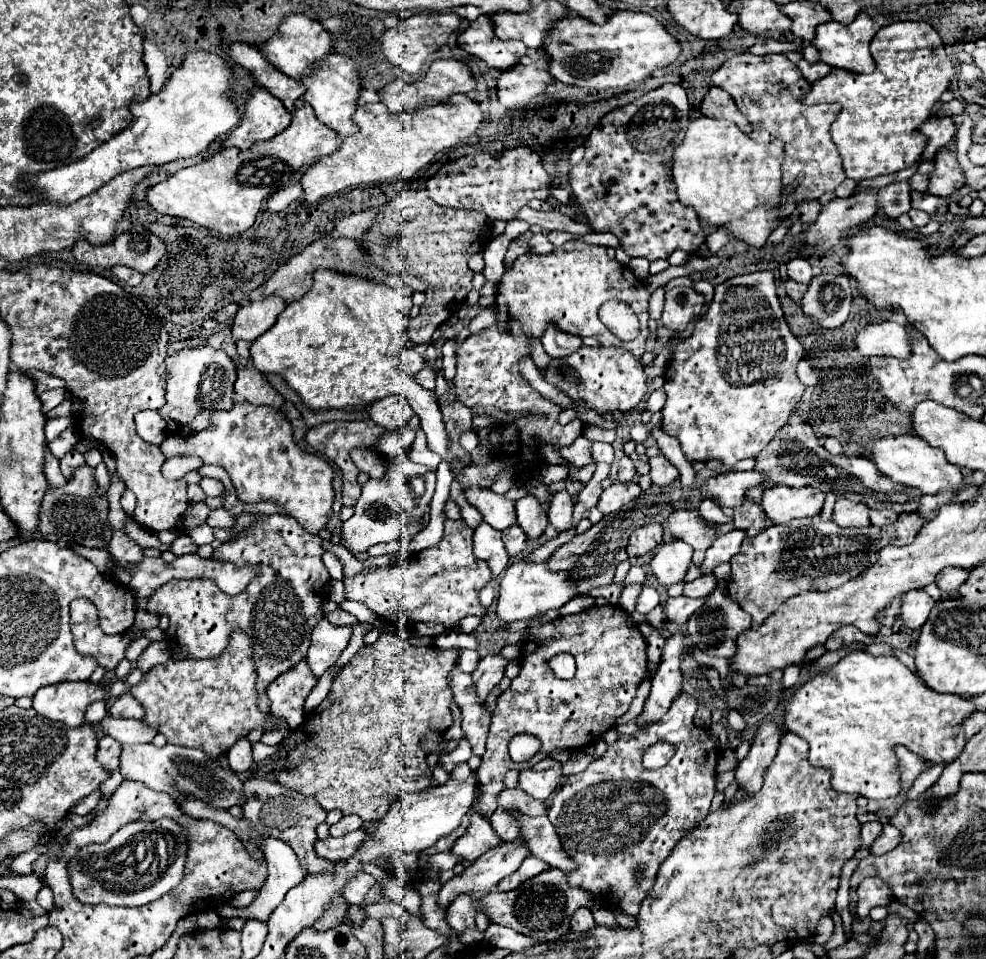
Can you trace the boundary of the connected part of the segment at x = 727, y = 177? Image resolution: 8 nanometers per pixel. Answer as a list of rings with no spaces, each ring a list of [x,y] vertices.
[[[699,117],[693,119],[683,143],[673,153],[673,181],[677,185],[679,201],[693,207],[703,225],[721,227],[733,219],[741,219],[747,211],[759,205],[775,209],[781,203],[781,163],[783,163],[783,143],[753,143],[747,133],[735,127],[731,121]]]

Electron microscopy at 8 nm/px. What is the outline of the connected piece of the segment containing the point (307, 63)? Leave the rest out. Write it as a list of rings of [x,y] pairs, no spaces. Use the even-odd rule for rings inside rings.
[[[289,15],[289,17],[285,17],[283,27],[279,27],[275,37],[269,43],[261,45],[259,49],[285,75],[289,75],[293,79],[303,79],[315,71],[317,61],[321,61],[323,57],[333,53],[333,37],[325,31],[325,27],[319,21],[315,21],[307,15]]]

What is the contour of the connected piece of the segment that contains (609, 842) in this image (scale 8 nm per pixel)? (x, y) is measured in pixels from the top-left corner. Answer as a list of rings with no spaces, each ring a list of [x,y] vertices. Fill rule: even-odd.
[[[681,693],[675,699],[675,705],[667,711],[663,721],[651,725],[651,729],[641,729],[635,735],[619,735],[619,739],[605,751],[603,757],[595,759],[585,771],[571,775],[565,779],[563,787],[557,787],[553,803],[549,807],[549,821],[553,823],[565,853],[577,863],[575,871],[569,871],[567,883],[571,887],[581,887],[593,895],[605,897],[611,909],[623,911],[631,917],[639,915],[639,907],[643,899],[651,893],[659,865],[667,859],[671,849],[691,833],[699,821],[703,821],[709,813],[709,803],[715,795],[715,779],[717,779],[717,759],[719,749],[709,749],[709,741],[713,737],[705,731],[695,727],[693,715],[697,711],[697,701],[689,693]],[[655,739],[663,739],[675,747],[675,755],[669,763],[657,771],[647,771],[641,765],[641,753],[647,749]],[[643,867],[643,879],[637,881],[635,869]]]

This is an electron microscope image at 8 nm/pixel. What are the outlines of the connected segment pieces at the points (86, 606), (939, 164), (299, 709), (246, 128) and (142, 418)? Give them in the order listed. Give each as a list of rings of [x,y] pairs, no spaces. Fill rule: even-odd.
[[[75,599],[71,603],[71,633],[75,649],[97,657],[99,665],[105,669],[115,669],[131,643],[127,633],[105,635],[99,627],[97,607],[87,599]]]
[[[941,147],[933,159],[935,169],[929,173],[929,193],[931,195],[951,195],[963,185],[963,175],[955,157],[955,151]]]
[[[301,661],[295,665],[295,669],[289,669],[287,673],[281,673],[269,687],[267,697],[271,705],[273,717],[283,717],[291,729],[299,727],[299,721],[303,721],[303,705],[317,683],[315,675],[311,673],[307,661]]]
[[[253,89],[249,101],[245,103],[243,121],[231,131],[223,147],[237,147],[241,151],[249,149],[255,141],[271,139],[285,131],[291,123],[291,113],[273,97],[267,89]]]
[[[141,411],[135,415],[137,423],[137,433],[147,441],[159,445],[167,437],[165,421],[159,417],[157,411]]]

